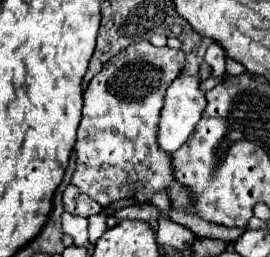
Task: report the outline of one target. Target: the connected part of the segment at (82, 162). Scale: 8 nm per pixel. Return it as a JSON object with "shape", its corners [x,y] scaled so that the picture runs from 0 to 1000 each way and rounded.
{"shape":[[[519,160],[415,222],[400,253],[333,315],[311,362],[304,471],[281,549],[281,665],[267,712],[370,798],[400,805],[452,774],[556,782],[593,735],[615,735],[630,790],[659,821],[711,829],[689,798],[711,782],[674,720],[637,689],[630,603],[578,556],[593,424],[622,331],[667,292],[681,206],[630,183],[570,183]]]}

